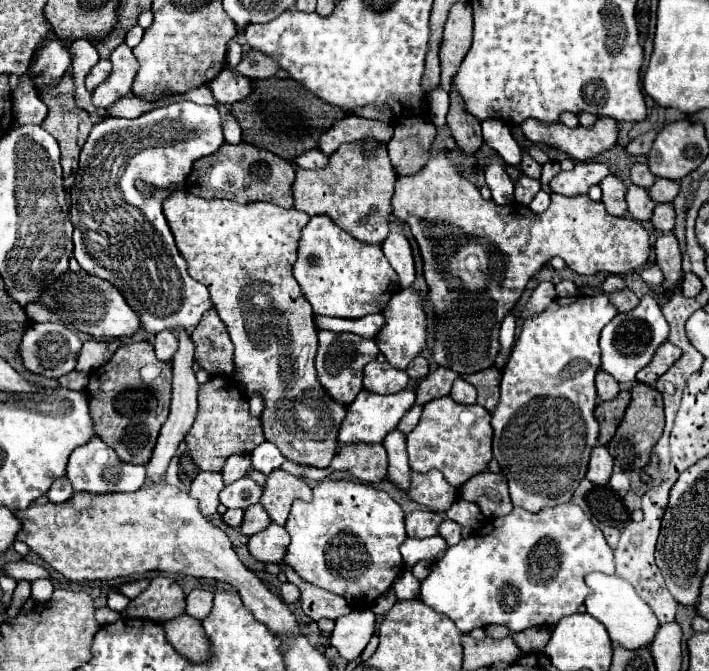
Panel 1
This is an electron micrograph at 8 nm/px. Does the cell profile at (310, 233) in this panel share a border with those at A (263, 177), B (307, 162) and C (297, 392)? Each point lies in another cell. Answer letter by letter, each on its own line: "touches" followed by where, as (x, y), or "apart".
A: apart
B: apart
C: touches (293, 274)

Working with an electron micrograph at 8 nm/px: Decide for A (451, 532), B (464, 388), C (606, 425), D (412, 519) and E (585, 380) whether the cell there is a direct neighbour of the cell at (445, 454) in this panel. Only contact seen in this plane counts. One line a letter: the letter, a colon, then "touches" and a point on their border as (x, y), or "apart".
A: apart
B: touches (461, 403)
C: apart
D: apart
E: touches (492, 435)

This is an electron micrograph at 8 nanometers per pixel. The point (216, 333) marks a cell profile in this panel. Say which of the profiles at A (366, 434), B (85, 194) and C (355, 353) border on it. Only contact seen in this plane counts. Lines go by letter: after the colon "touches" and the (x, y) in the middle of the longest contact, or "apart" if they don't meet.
A: apart
B: touches (201, 319)
C: apart

